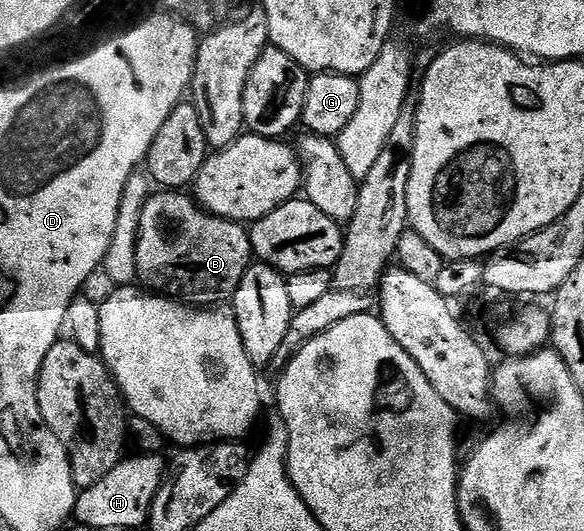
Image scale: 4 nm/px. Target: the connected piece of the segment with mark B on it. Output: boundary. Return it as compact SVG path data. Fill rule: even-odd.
M156 190L142 206L138 222L139 283L145 289L189 306L220 306L231 301L242 274L254 262L249 229L205 212L180 190Z

